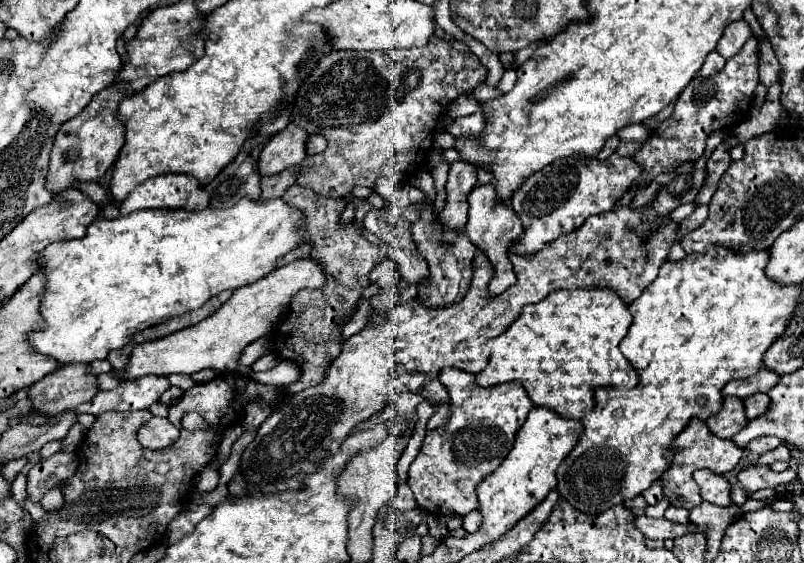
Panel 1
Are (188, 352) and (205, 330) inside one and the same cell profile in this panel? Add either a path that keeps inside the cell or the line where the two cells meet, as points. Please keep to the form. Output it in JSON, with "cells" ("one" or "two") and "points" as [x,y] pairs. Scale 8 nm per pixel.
{"cells":"one","points":[[196,347]]}

